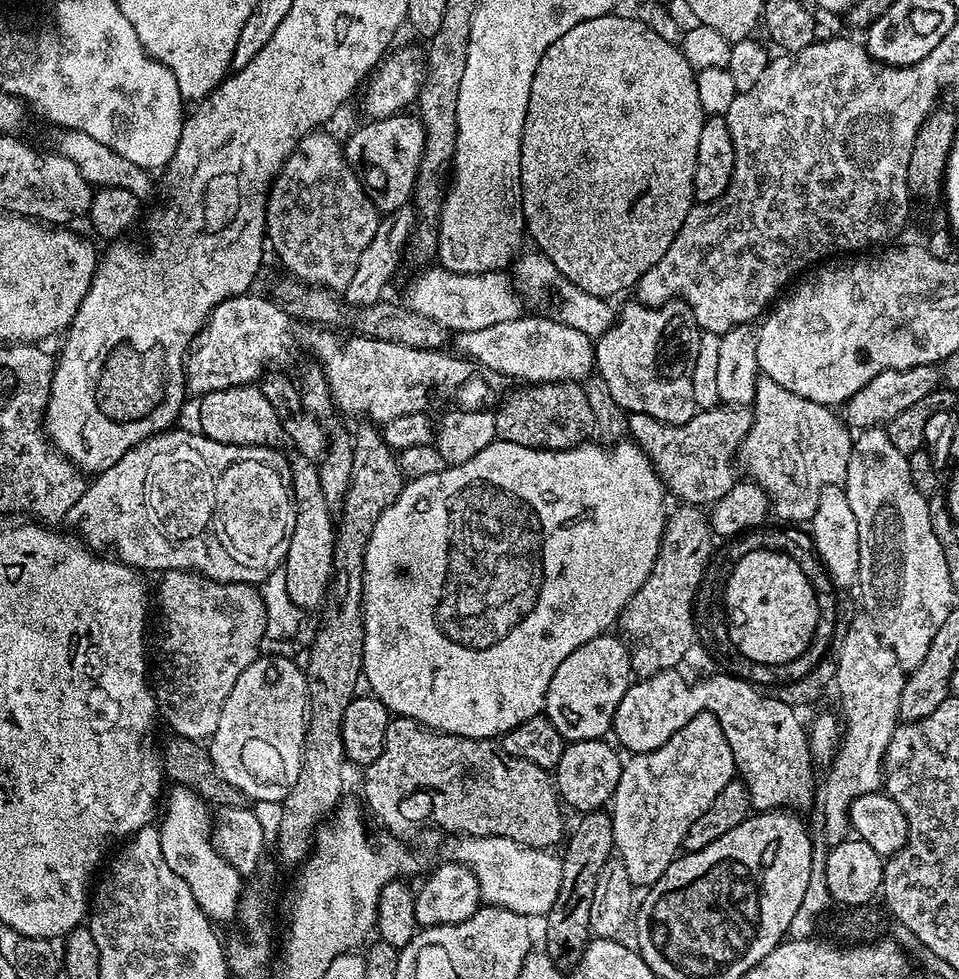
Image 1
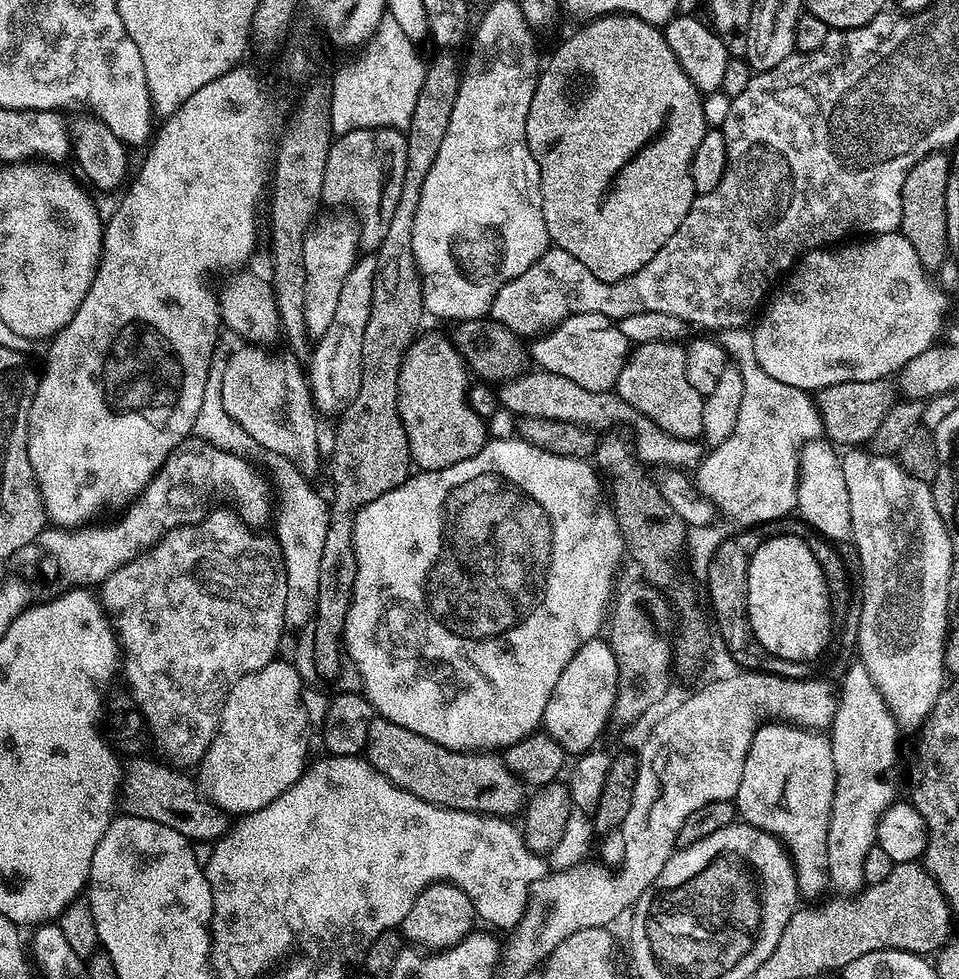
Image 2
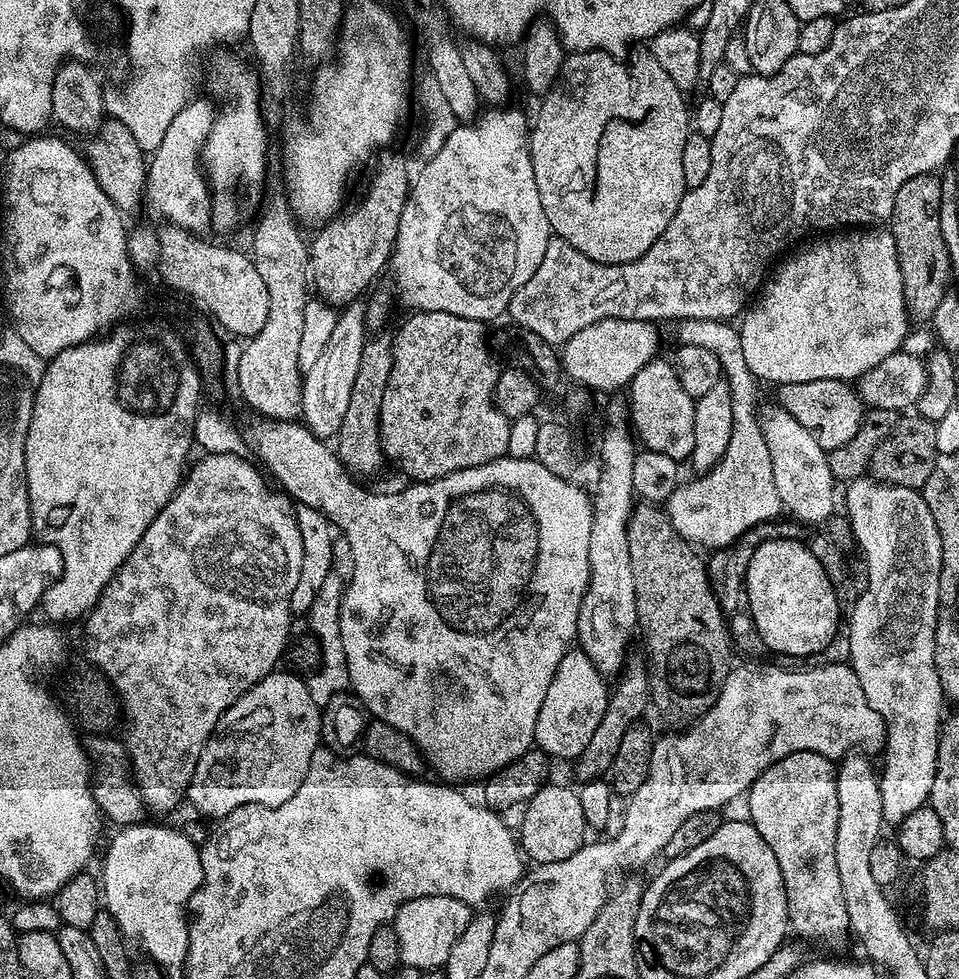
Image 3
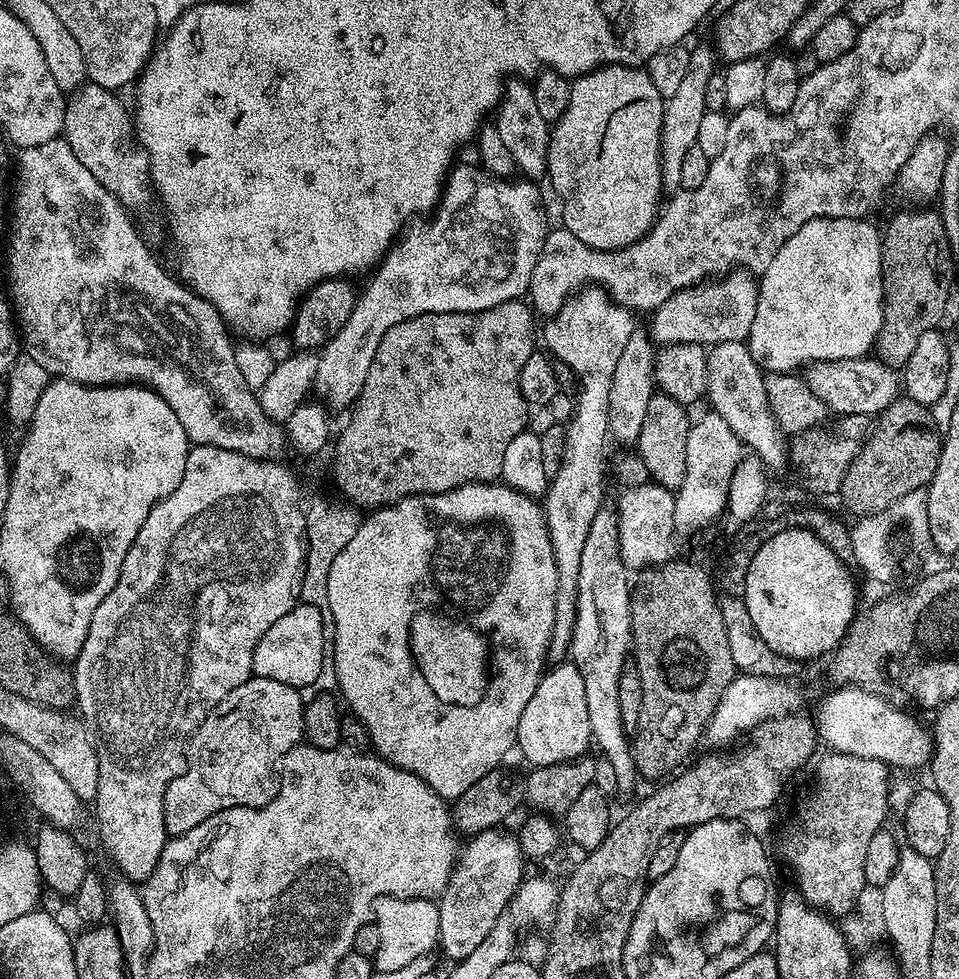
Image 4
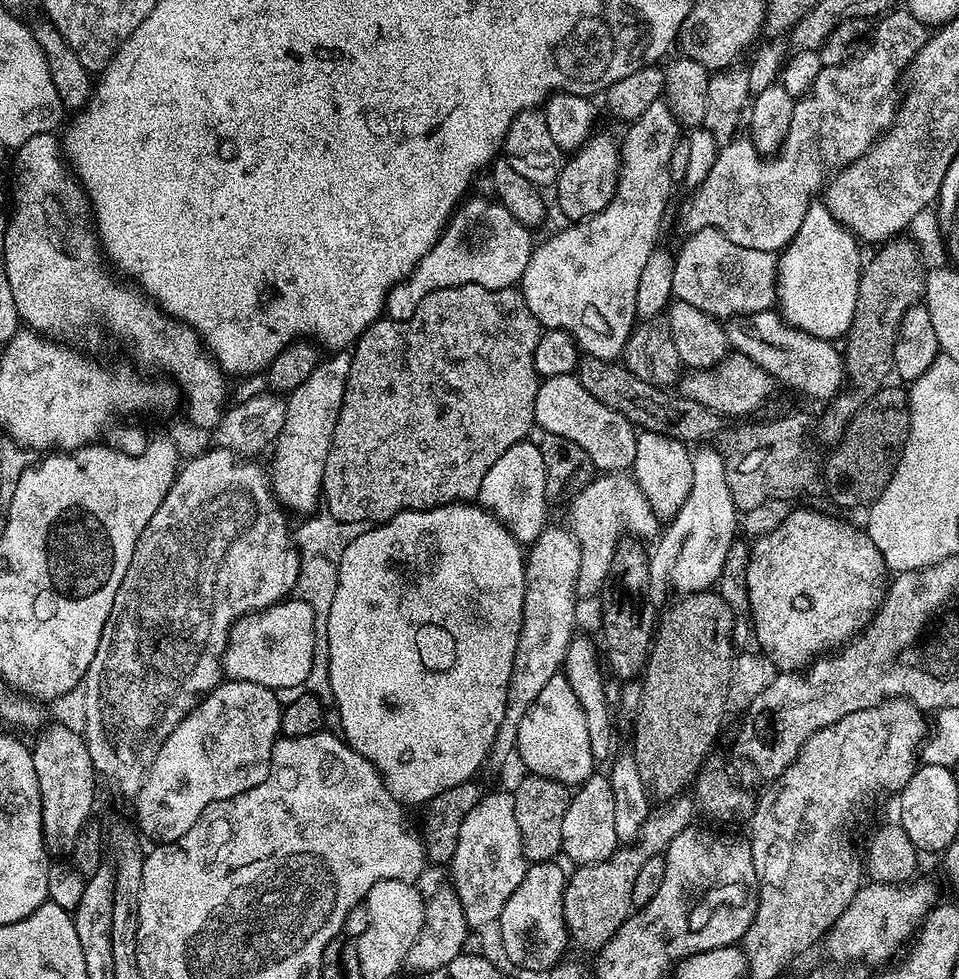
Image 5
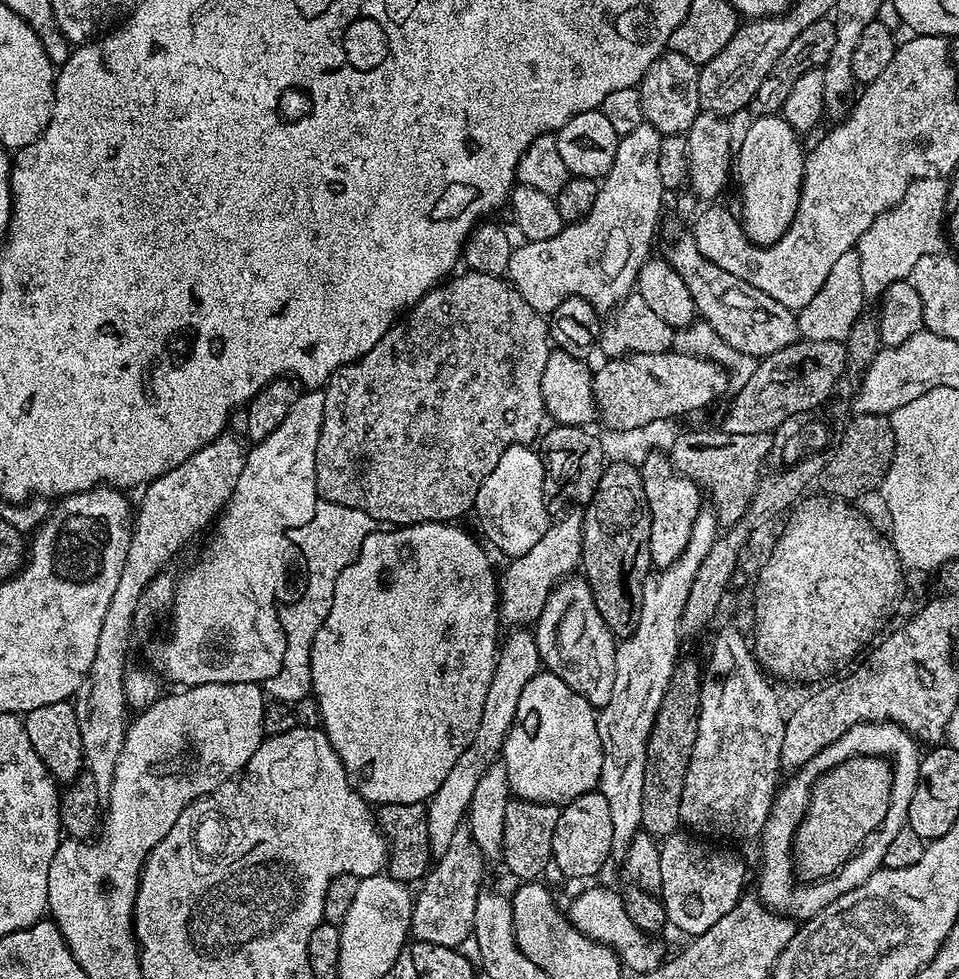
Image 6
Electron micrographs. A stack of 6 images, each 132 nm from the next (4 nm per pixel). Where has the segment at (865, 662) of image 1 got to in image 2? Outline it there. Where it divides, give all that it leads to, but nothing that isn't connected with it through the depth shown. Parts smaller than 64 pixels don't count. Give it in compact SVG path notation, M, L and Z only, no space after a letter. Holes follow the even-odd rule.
M853 662L845 670L840 688L838 684L838 699L830 725L836 781L826 838L826 862L828 879L837 893L853 894L865 887L866 854L876 843L876 827L882 814L897 799L896 788L888 777L896 764L896 732L896 717L878 686L874 686L870 670L864 664Z

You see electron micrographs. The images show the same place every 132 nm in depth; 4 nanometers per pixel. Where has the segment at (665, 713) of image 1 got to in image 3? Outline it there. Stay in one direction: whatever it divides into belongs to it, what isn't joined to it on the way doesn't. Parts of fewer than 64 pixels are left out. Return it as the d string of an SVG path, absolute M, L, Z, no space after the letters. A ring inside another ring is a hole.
M795 752L772 764L752 784L746 793L747 819L766 838L766 846L774 850L782 870L788 919L793 933L820 944L836 944L849 935L846 898L842 896L842 881L838 878L838 858L834 856L834 842L838 838L838 782L837 765L822 754Z

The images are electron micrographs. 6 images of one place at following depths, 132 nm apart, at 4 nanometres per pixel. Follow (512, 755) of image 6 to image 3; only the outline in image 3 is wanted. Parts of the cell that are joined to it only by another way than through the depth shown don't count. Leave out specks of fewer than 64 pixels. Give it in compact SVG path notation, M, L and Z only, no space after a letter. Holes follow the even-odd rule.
M569 650L564 655L550 686L546 690L546 698L542 698L542 710L538 710L538 722L536 723L536 734L534 744L539 751L547 752L549 757L557 758L568 762L575 761L576 757L590 746L591 732L598 730L602 718L608 709L608 698L610 688L604 685L606 676L595 668L595 663L587 653L581 650Z

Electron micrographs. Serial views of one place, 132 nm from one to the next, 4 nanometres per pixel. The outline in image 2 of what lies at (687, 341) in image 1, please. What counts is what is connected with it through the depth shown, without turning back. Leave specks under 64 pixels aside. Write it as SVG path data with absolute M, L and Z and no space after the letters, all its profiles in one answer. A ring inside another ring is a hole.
M671 340L637 344L629 351L618 374L614 390L634 410L646 414L650 422L662 426L666 434L687 440L697 439L702 433L702 406L704 397L690 386L686 379L685 345Z

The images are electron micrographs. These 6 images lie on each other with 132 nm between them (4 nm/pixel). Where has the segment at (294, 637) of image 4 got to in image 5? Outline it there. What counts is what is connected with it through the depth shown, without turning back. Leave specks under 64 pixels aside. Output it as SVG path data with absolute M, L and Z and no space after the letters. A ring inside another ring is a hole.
M288 598L270 608L241 616L232 627L224 651L223 675L273 690L307 685L314 662L314 617L314 610L302 598Z

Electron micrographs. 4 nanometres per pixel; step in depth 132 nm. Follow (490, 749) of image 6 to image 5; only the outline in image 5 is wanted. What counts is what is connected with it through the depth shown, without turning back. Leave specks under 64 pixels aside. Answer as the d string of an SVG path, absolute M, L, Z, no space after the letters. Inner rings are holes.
M546 526L542 534L530 545L524 561L526 574L526 594L524 613L518 638L518 650L514 658L514 670L510 674L510 686L506 698L506 714L490 753L491 763L504 764L508 755L516 752L518 726L530 710L534 698L564 667L567 650L572 645L576 631L576 579L580 565L580 547L567 527Z

